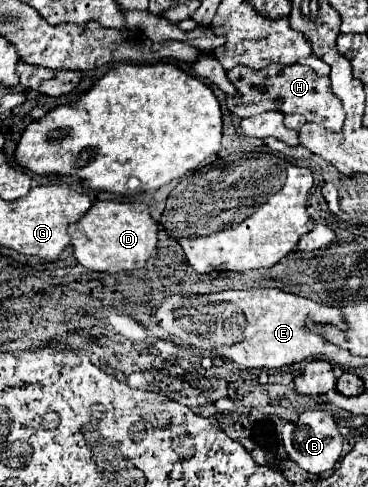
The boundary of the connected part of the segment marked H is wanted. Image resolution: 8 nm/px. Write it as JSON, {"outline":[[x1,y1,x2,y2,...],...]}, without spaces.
{"outline":[[267,65,265,69,249,69,249,67,233,67,227,71,227,79,235,85,237,95,227,95,227,109,231,113,235,113,237,117,253,117,259,115,263,111,281,111,281,113,299,113,303,117,307,117,307,121,319,123,329,131,339,131,343,127,343,119,345,119,345,111,343,111,343,103,335,97,335,93,331,91,331,81,329,77,321,77,317,75,311,67,305,65]]}

